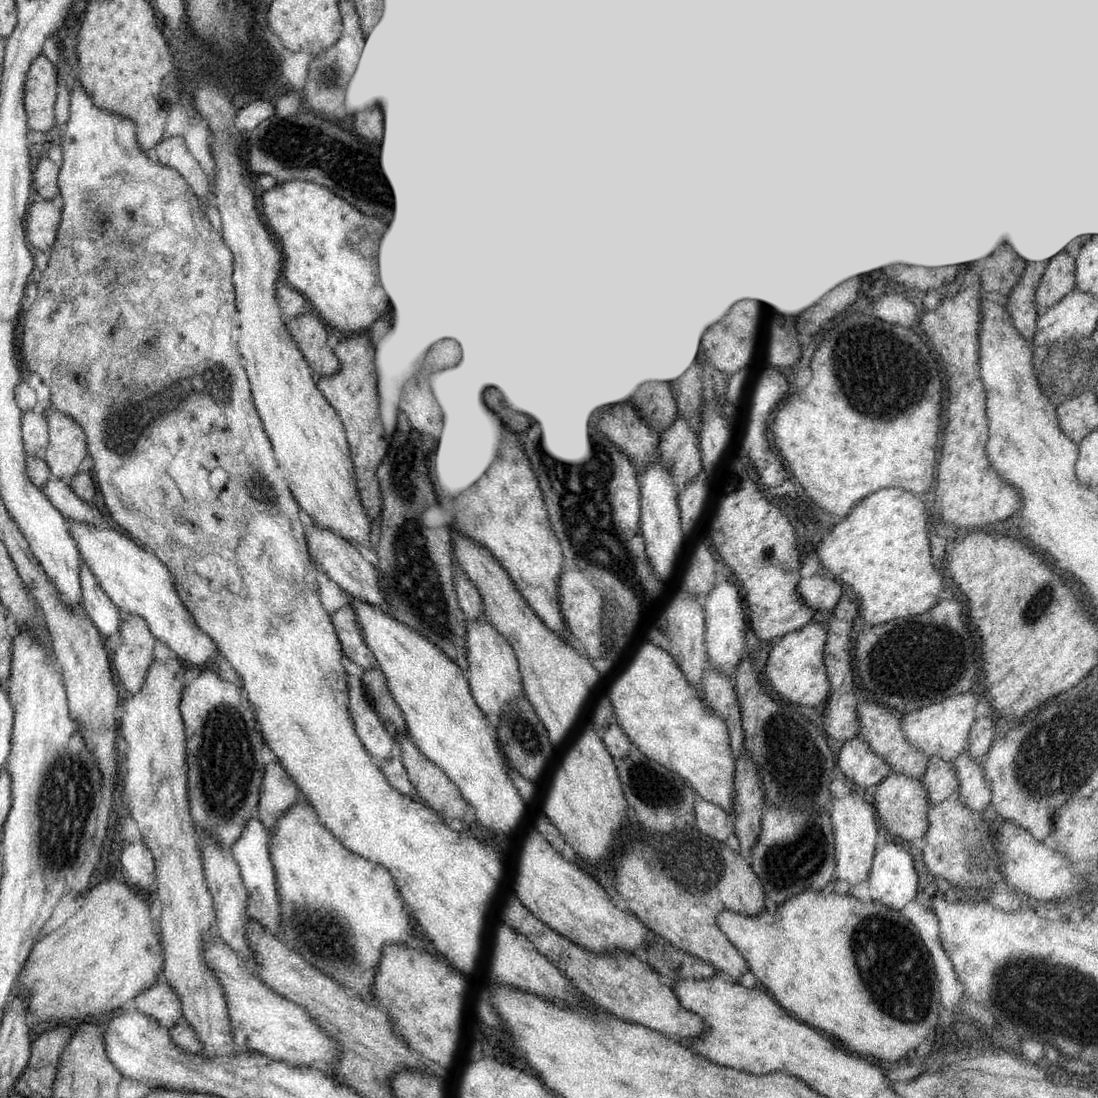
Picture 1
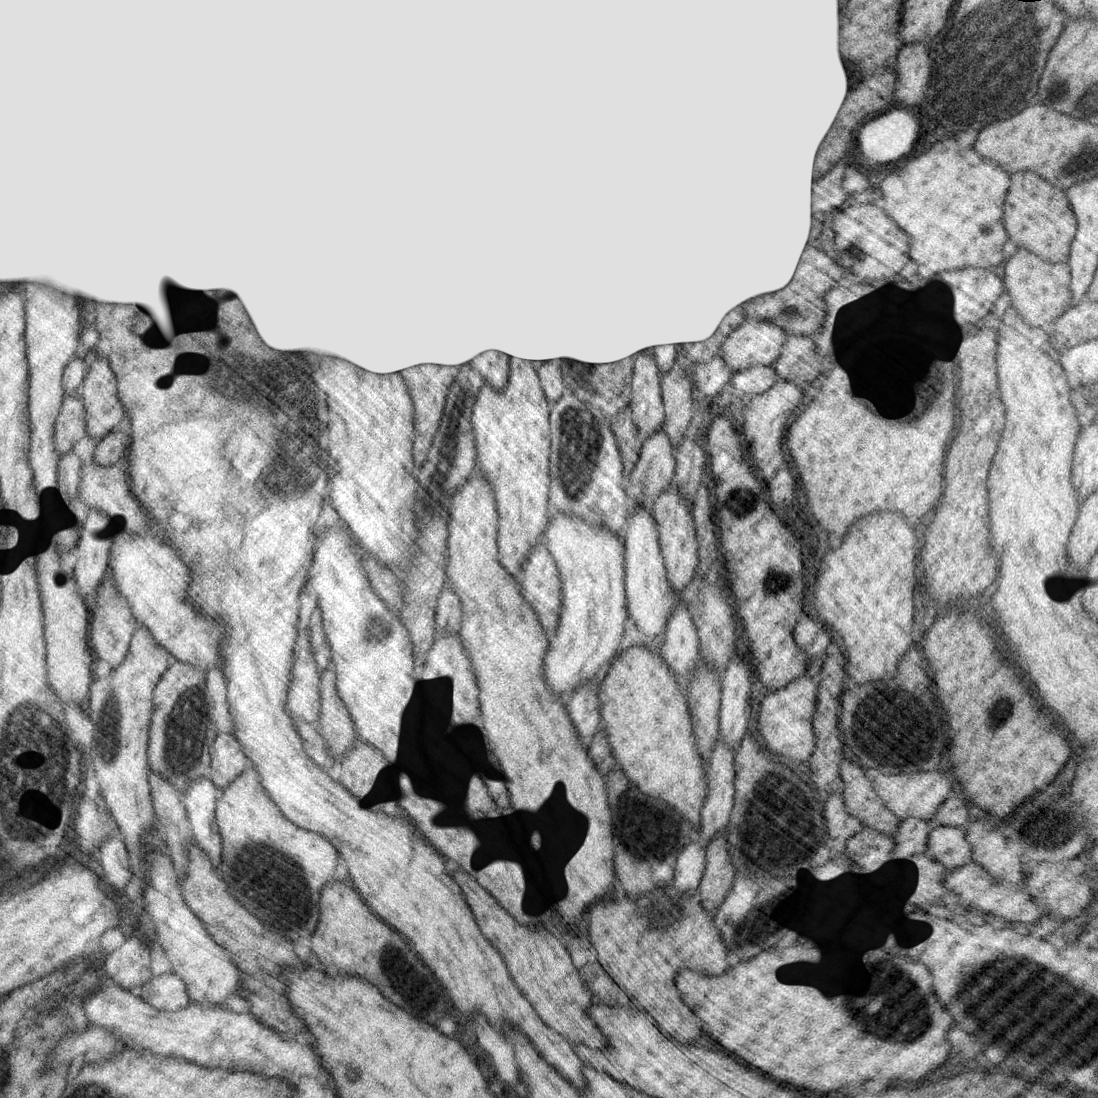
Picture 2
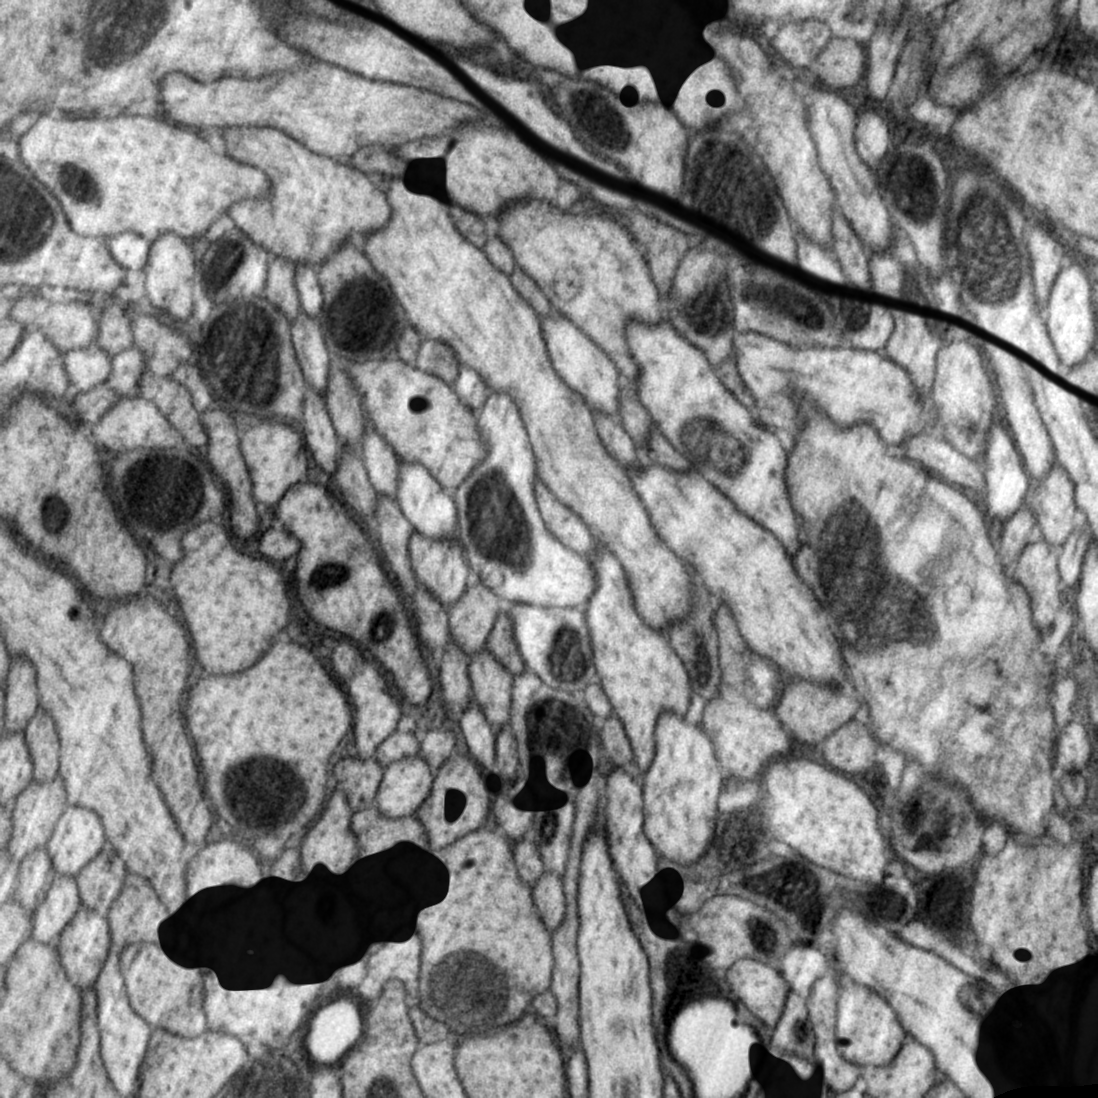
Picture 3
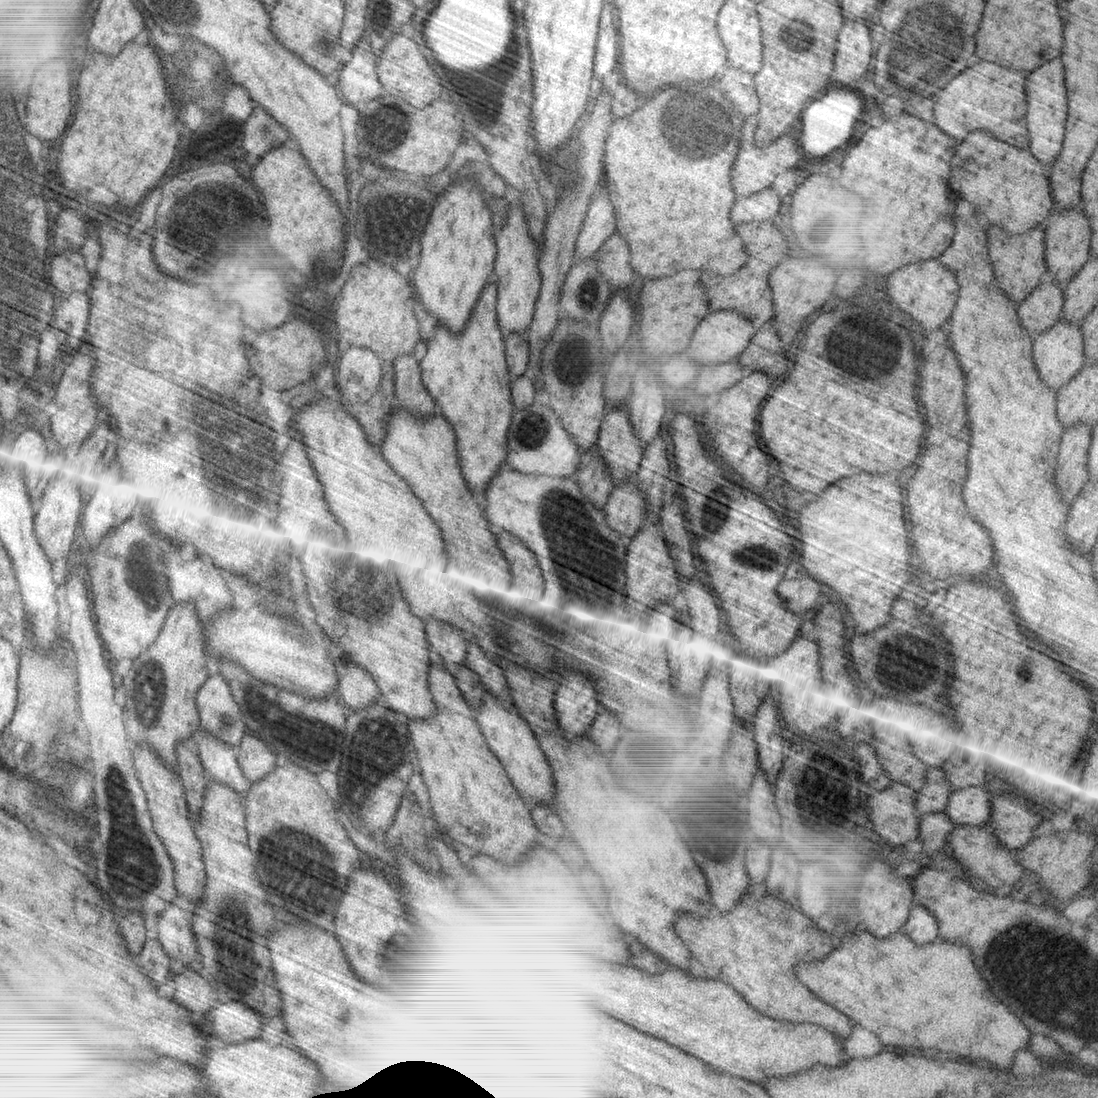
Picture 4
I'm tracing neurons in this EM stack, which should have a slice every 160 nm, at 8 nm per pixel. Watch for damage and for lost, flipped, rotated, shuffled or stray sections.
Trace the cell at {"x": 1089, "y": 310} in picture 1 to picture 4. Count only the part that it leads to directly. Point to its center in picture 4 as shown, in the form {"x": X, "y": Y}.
{"x": 1058, "y": 354}

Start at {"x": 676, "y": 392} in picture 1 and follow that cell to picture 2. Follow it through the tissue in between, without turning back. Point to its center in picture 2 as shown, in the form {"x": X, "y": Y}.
{"x": 676, "y": 389}

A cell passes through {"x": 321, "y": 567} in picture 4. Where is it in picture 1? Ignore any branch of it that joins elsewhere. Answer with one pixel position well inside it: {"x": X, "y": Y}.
{"x": 432, "y": 689}

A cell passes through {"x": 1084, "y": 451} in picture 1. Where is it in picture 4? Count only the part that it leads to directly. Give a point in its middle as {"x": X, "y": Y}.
{"x": 1085, "y": 524}

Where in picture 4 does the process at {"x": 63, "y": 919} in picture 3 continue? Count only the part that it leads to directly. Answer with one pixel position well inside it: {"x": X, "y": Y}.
{"x": 1092, "y": 285}

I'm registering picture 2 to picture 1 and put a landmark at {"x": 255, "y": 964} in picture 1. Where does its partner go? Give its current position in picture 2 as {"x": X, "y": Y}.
{"x": 215, "y": 926}

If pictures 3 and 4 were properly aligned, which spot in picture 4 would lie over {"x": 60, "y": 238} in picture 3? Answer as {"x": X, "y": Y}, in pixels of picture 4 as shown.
{"x": 990, "y": 936}

